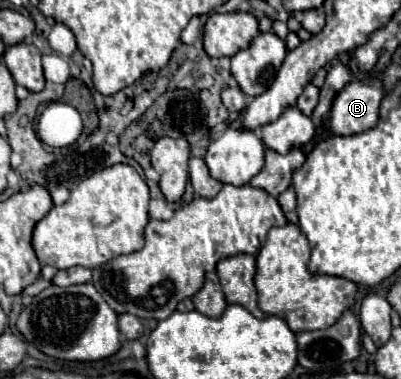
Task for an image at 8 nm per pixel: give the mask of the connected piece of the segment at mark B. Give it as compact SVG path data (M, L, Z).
M379 77L351 81L333 101L331 131L335 135L353 135L373 129L379 121L379 103L385 89Z

